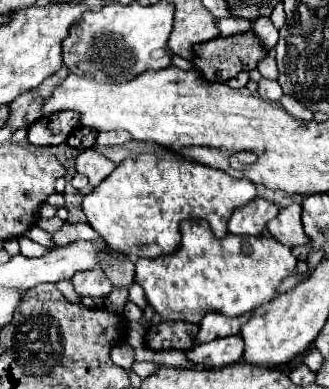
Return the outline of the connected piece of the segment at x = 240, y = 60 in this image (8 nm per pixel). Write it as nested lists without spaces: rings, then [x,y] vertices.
[[[244,32],[194,46],[192,64],[204,80],[228,82],[242,70],[254,70],[266,54],[262,42],[252,32]]]

